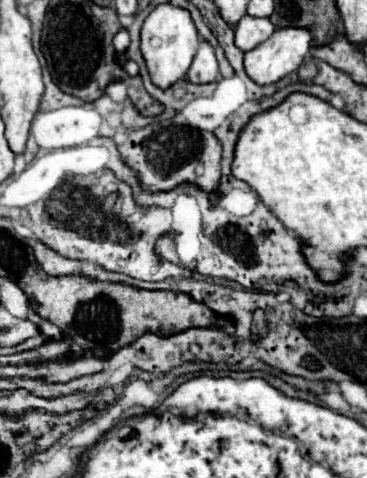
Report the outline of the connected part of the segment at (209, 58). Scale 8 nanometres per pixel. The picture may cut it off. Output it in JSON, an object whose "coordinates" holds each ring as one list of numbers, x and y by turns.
{"coordinates":[[201,39,197,55,189,67,187,79,191,83,211,83,219,77,219,65,215,59,215,49,211,47,209,41]]}

